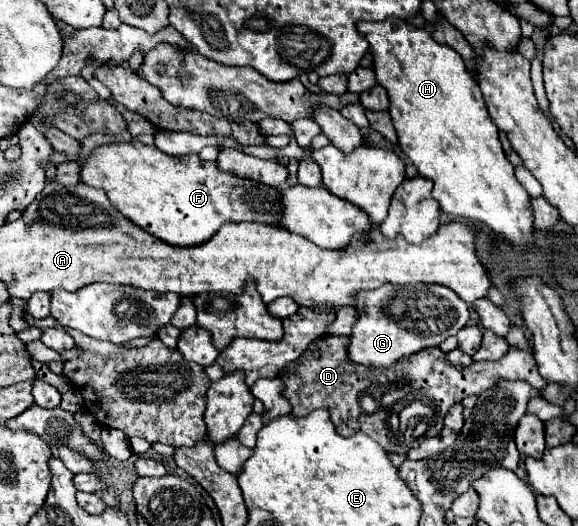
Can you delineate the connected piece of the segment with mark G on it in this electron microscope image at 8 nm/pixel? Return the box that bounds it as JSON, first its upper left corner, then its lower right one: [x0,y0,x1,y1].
[349,284,469,366]

